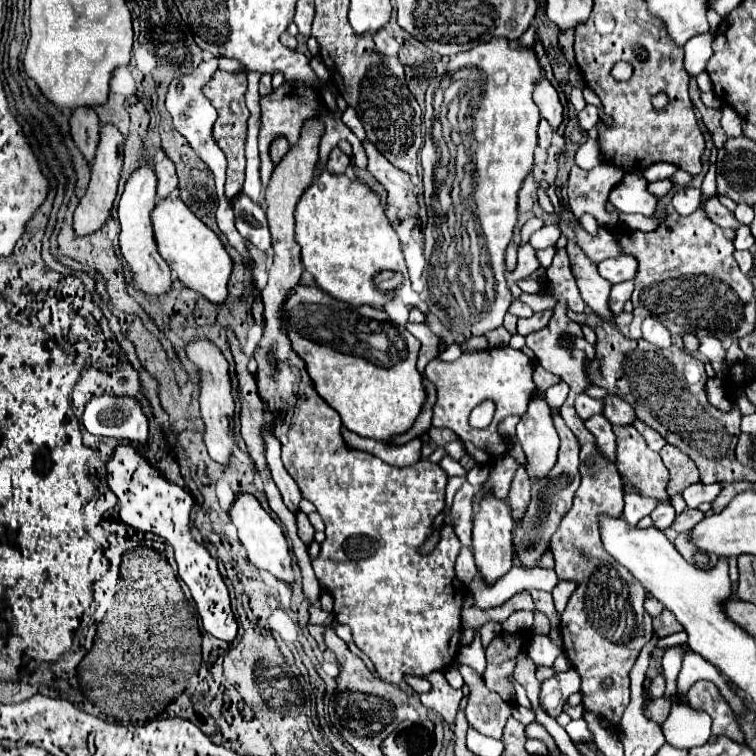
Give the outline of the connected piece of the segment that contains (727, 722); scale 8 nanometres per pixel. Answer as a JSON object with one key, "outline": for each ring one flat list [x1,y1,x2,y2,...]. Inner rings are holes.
{"outline":[[711,681,693,683,689,693,687,693,687,701,689,701,689,705,693,709,703,709,703,711,707,711,711,715,711,719,713,719,711,733,715,737,725,735,735,743,743,743,743,733,741,733,741,729,737,725,733,709,723,699,723,695,715,687,715,683,711,683]]}

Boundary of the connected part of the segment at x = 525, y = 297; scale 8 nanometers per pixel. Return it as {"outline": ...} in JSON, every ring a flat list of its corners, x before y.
{"outline":[[521,293,519,297,523,303,527,303,533,311,543,311,543,309,553,309,557,301,554,297,548,295,529,295,529,293]]}

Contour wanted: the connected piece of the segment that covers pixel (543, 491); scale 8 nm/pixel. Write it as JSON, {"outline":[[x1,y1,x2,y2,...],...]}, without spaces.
{"outline":[[561,415,555,417,555,429,557,429,559,439,561,439,557,465,553,467,553,471,549,473,549,477,545,477,545,481,539,483,539,487,531,489,531,503,529,503,525,521,515,527,513,545,515,545,515,555,523,563,523,567,535,567,537,559,547,551,549,539,555,533,555,529,557,529,563,513,569,511,569,505,573,503,573,493,577,491,581,482,579,472,579,443,573,432,565,425,565,421,561,419]]}

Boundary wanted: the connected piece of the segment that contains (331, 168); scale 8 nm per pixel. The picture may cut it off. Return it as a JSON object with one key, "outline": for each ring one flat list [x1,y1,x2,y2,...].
{"outline":[[335,147,335,149,331,151,331,155,329,155,327,171,333,173,333,175,341,175,341,173,345,173,345,169,347,169,349,165,351,165,351,159,349,159,339,147]]}

